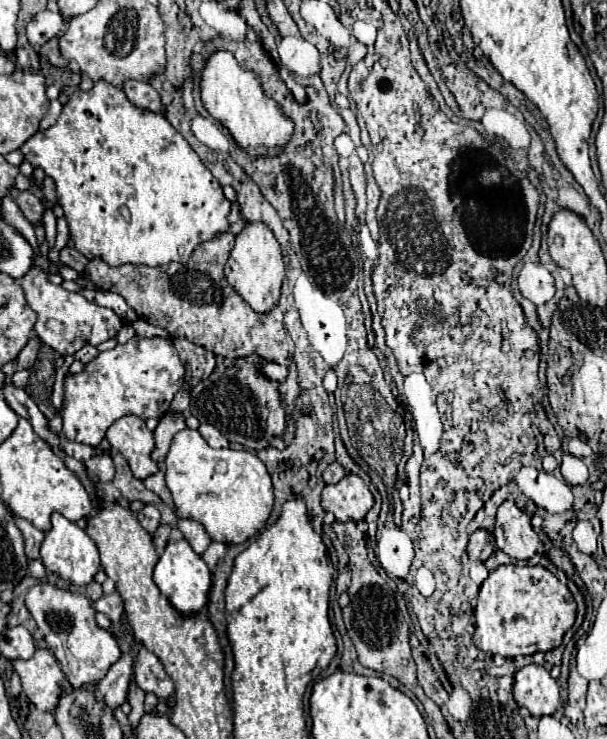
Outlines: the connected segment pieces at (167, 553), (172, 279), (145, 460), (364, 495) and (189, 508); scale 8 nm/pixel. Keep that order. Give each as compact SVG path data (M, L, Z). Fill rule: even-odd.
M187 539L167 543L167 547L155 567L153 579L155 579L157 587L161 589L161 593L169 599L173 609L177 609L179 613L185 613L185 617L191 617L193 613L199 613L205 609L205 605L209 601L209 591L213 585L211 571L207 567L207 563L197 553L193 553Z
M221 233L213 241L197 245L187 263L169 263L159 267L149 265L121 265L109 267L101 259L91 259L83 271L97 287L119 293L127 305L151 325L167 329L175 337L185 337L195 345L205 347L213 355L227 359L259 353L279 365L289 361L287 329L275 321L271 313L255 313L227 283L223 275L225 261L233 249L235 237Z
M121 417L107 429L107 441L113 449L117 449L133 469L135 477L145 479L147 475L157 471L157 465L149 459L149 453L155 447L153 433L145 427L141 417Z
M345 475L335 485L325 485L321 491L321 507L335 515L337 521L363 521L373 507L373 495L359 475Z
M183 429L173 437L169 453L165 455L165 485L171 491L177 517L189 517L205 527L213 541L223 543L245 543L251 539L269 519L273 509L273 485L271 477L259 457L249 451L235 449L213 449L195 429Z

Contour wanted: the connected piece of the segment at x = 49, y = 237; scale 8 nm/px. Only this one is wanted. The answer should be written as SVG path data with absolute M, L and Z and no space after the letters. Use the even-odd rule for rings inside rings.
M51 209L45 210L42 221L43 221L44 228L45 228L46 241L48 242L49 247L53 248L56 234L57 234L57 230L56 230L57 219L54 216Z

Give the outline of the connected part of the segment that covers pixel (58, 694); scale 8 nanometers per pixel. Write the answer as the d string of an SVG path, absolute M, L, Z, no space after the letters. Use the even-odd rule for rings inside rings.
M37 649L27 661L13 661L13 669L19 673L29 701L39 711L55 711L59 699L73 691L49 649Z

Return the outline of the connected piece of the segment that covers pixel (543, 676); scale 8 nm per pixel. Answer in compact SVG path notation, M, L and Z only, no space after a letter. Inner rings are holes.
M525 665L515 673L513 697L535 717L553 715L561 707L559 685L541 665Z

